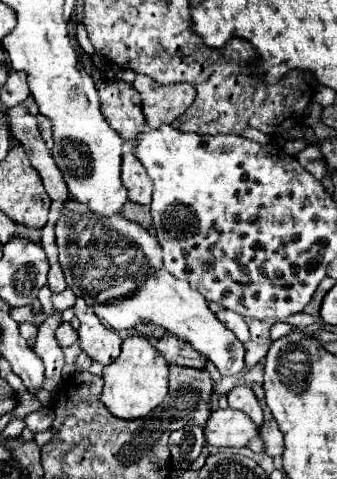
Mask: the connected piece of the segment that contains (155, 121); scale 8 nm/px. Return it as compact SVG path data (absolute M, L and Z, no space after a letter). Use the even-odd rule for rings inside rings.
M137 75L133 89L141 97L143 115L151 129L171 123L193 103L193 87L185 83L157 85L155 81L149 81L149 77Z

